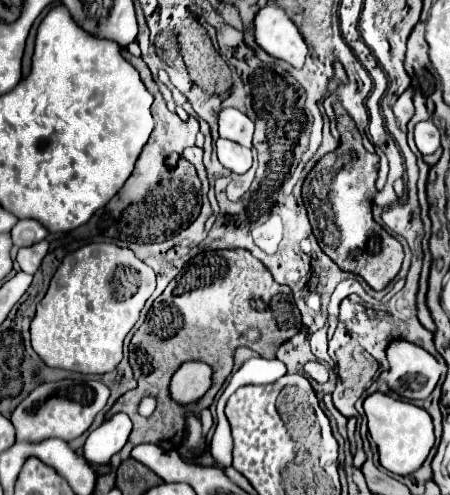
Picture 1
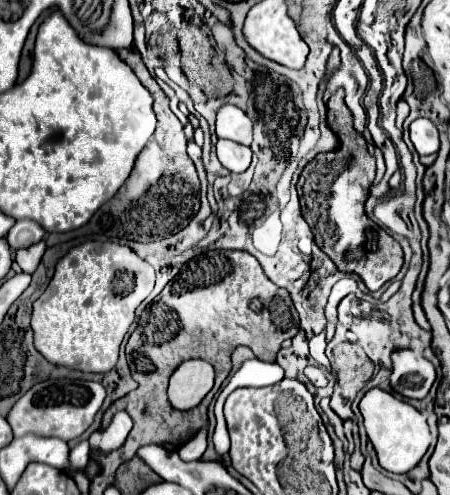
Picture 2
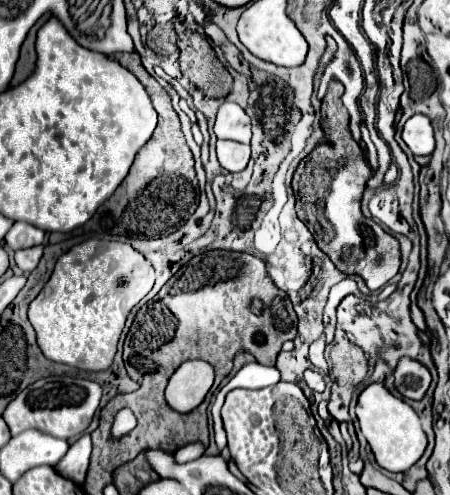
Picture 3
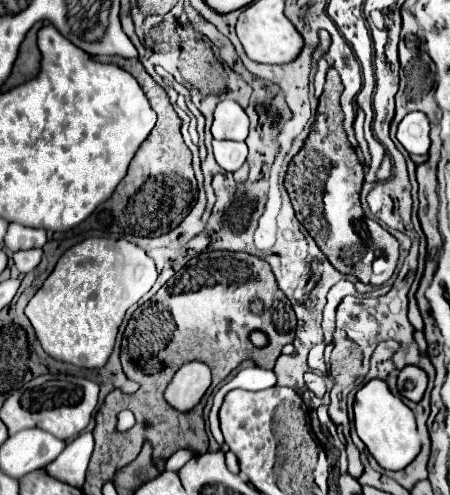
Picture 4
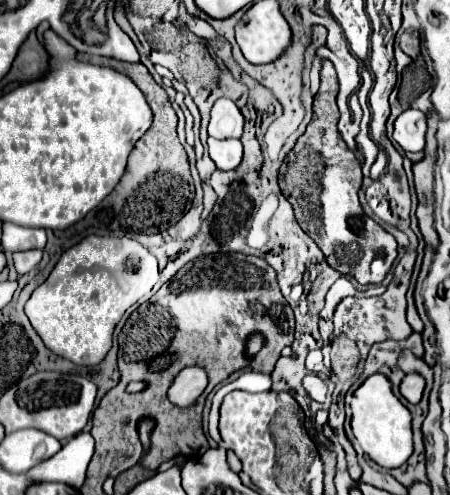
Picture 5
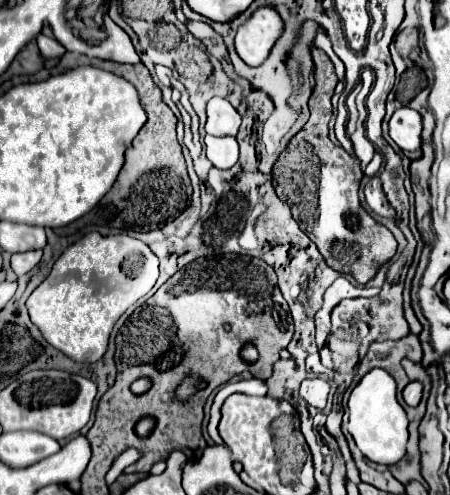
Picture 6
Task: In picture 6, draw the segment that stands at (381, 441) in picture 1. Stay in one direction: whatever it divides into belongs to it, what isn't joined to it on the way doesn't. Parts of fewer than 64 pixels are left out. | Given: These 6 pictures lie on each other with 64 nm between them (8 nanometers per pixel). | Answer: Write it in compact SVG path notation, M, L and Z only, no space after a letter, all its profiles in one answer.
M374 368L366 372L354 386L348 398L348 432L352 434L358 450L372 462L396 464L406 454L408 442L408 418L404 408L396 400L396 382L382 370Z

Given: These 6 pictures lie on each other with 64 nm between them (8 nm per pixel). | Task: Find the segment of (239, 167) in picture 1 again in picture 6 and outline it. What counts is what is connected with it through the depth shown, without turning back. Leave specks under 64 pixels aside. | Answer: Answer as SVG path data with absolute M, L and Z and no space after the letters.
M204 136L204 152L208 156L208 160L216 166L216 168L232 168L238 162L238 142L236 138L224 136L224 138L216 138L216 136Z

